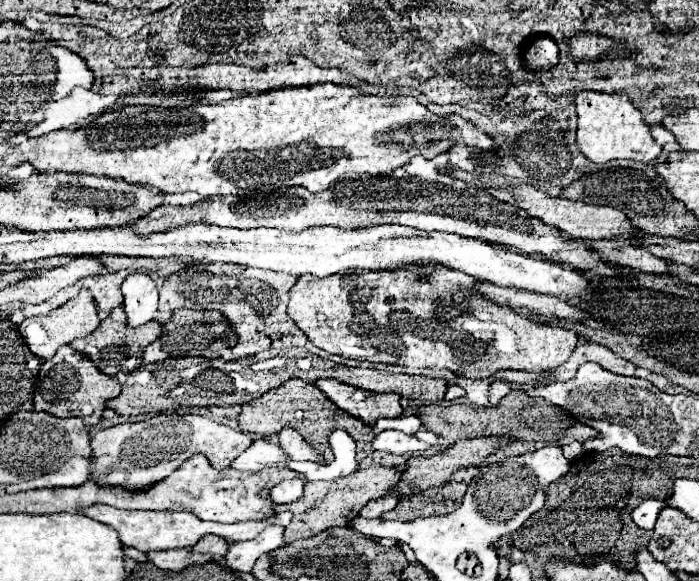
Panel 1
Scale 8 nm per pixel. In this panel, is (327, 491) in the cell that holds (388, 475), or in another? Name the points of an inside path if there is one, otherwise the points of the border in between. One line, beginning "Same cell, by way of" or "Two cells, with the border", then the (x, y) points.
Same cell, by way of (369, 481), (359, 493)

